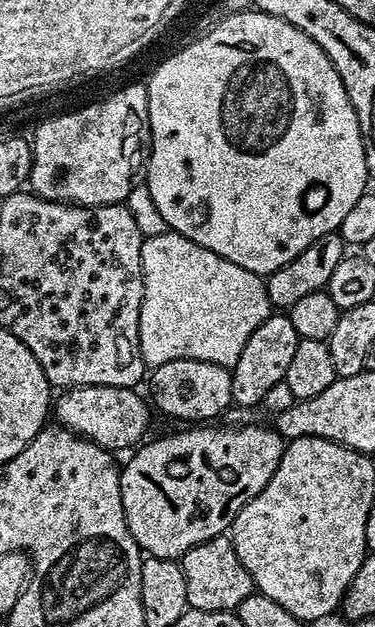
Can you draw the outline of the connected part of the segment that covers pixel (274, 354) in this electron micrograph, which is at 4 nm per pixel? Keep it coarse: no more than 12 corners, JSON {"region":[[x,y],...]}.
{"region":[[270,313],[231,368],[236,406],[260,408],[285,382],[297,340]]}

